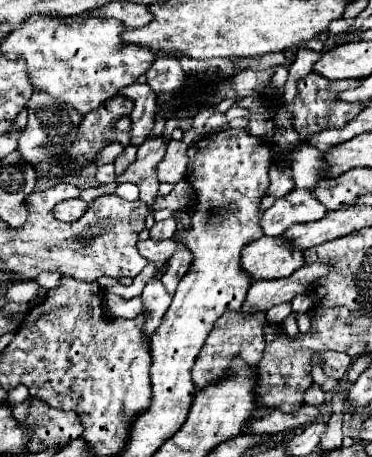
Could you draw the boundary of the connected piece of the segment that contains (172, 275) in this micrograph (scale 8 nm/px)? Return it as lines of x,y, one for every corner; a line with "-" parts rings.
178,249
172,257
170,257
170,261
168,261
168,269
166,269
166,273
162,275
162,283
164,283
164,287
166,287
166,291
170,291
170,293
174,293
176,291
176,287
178,287
178,281
182,279
182,275
186,273
186,267
190,267
190,251
188,249

